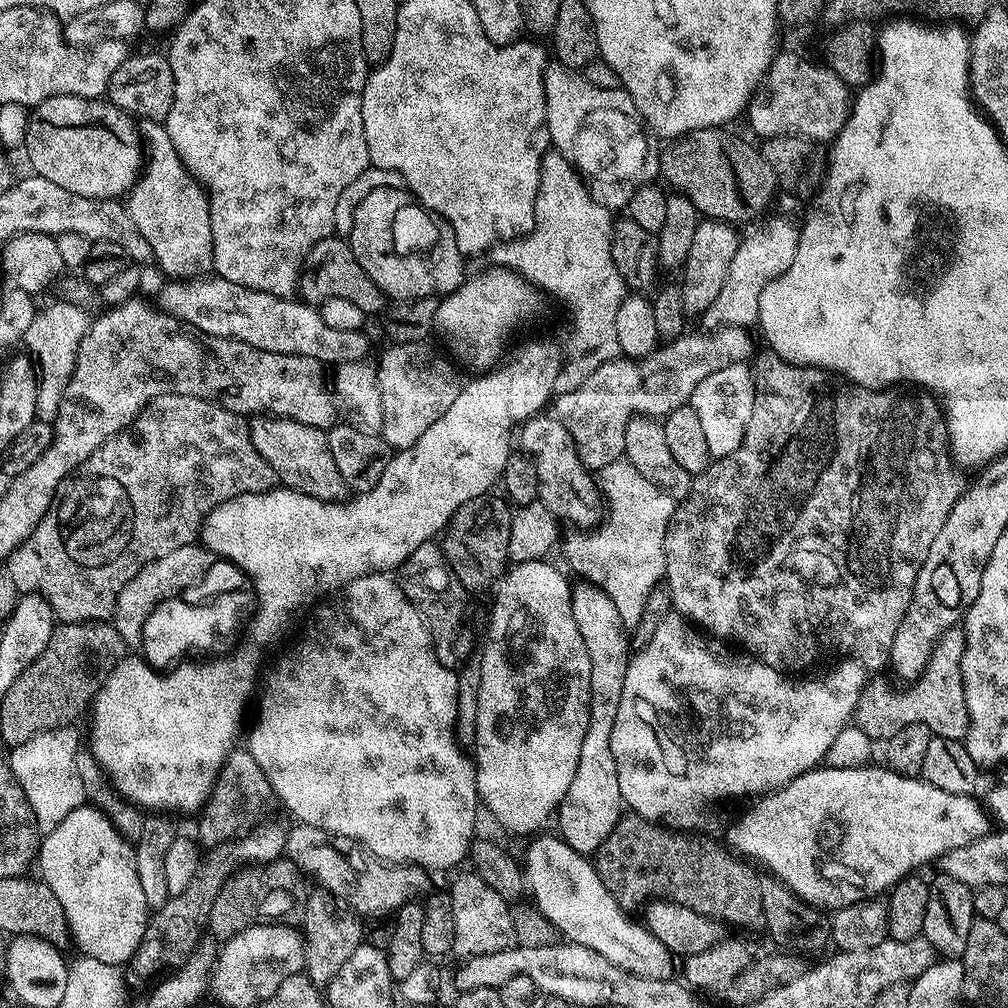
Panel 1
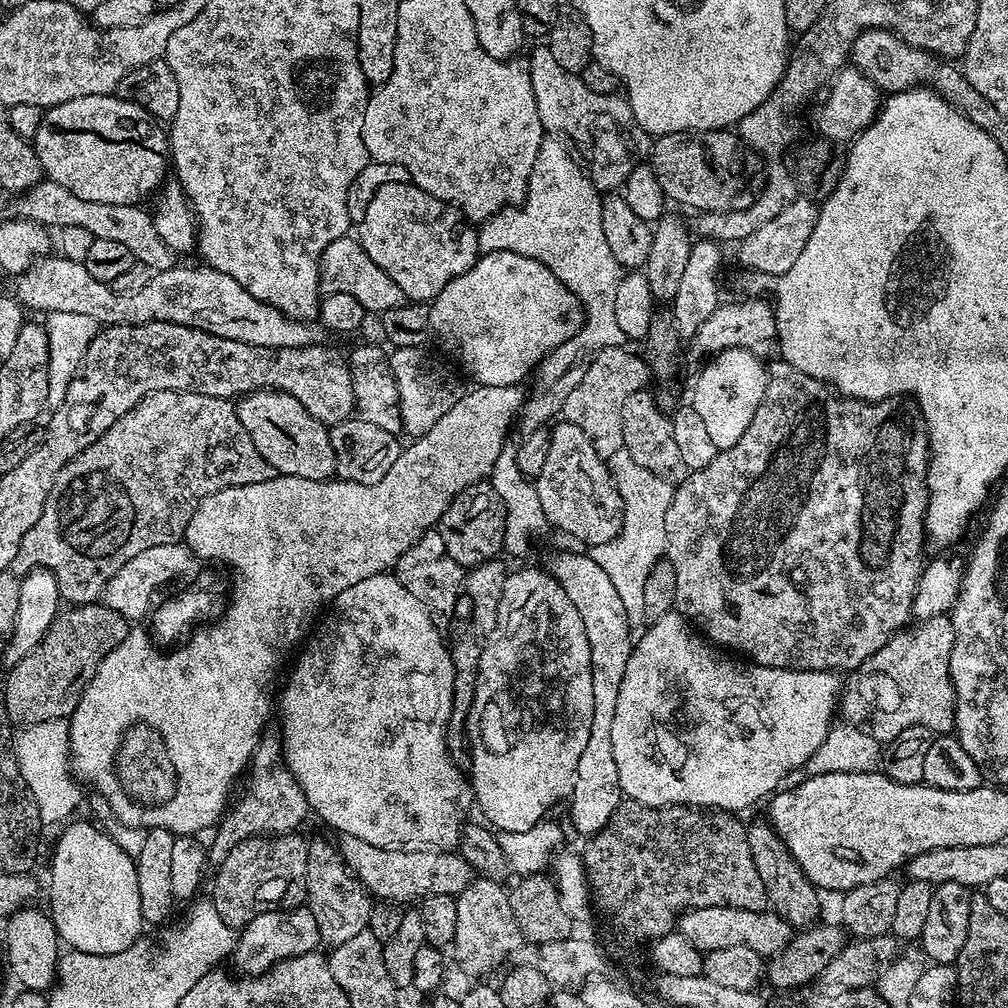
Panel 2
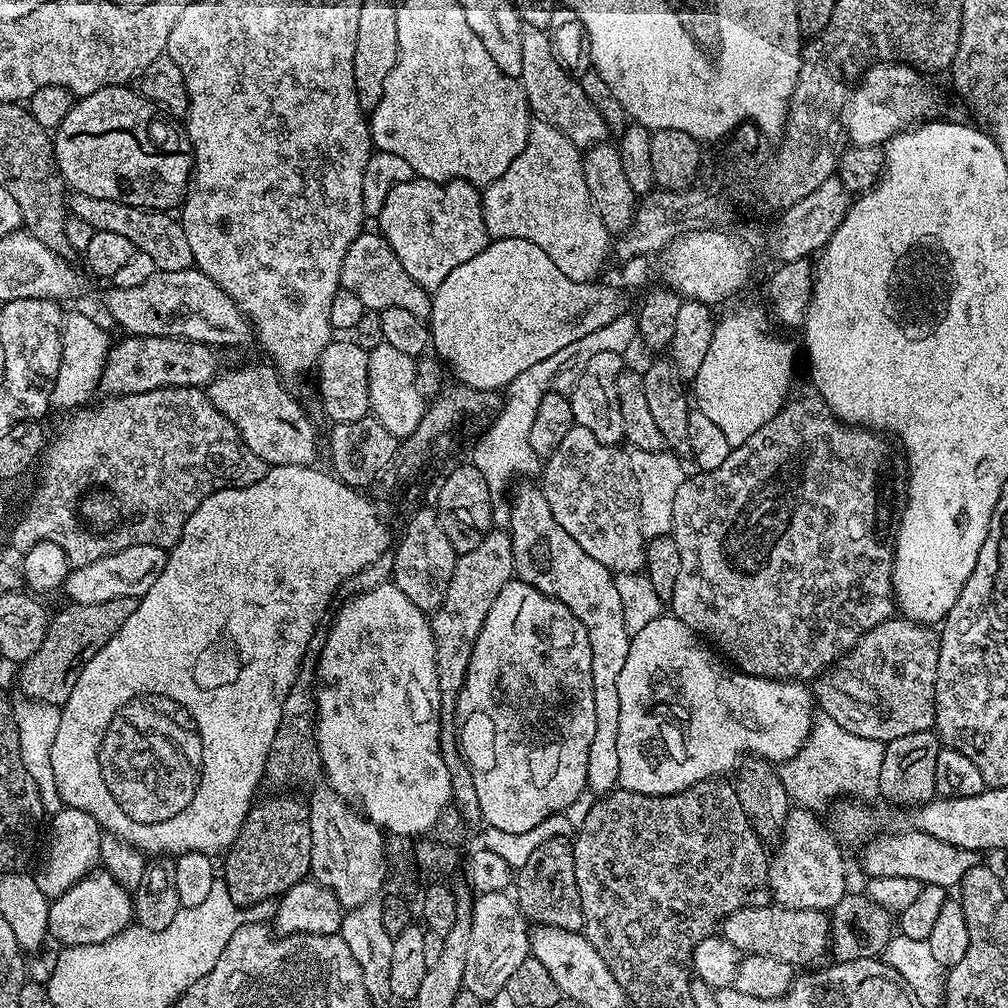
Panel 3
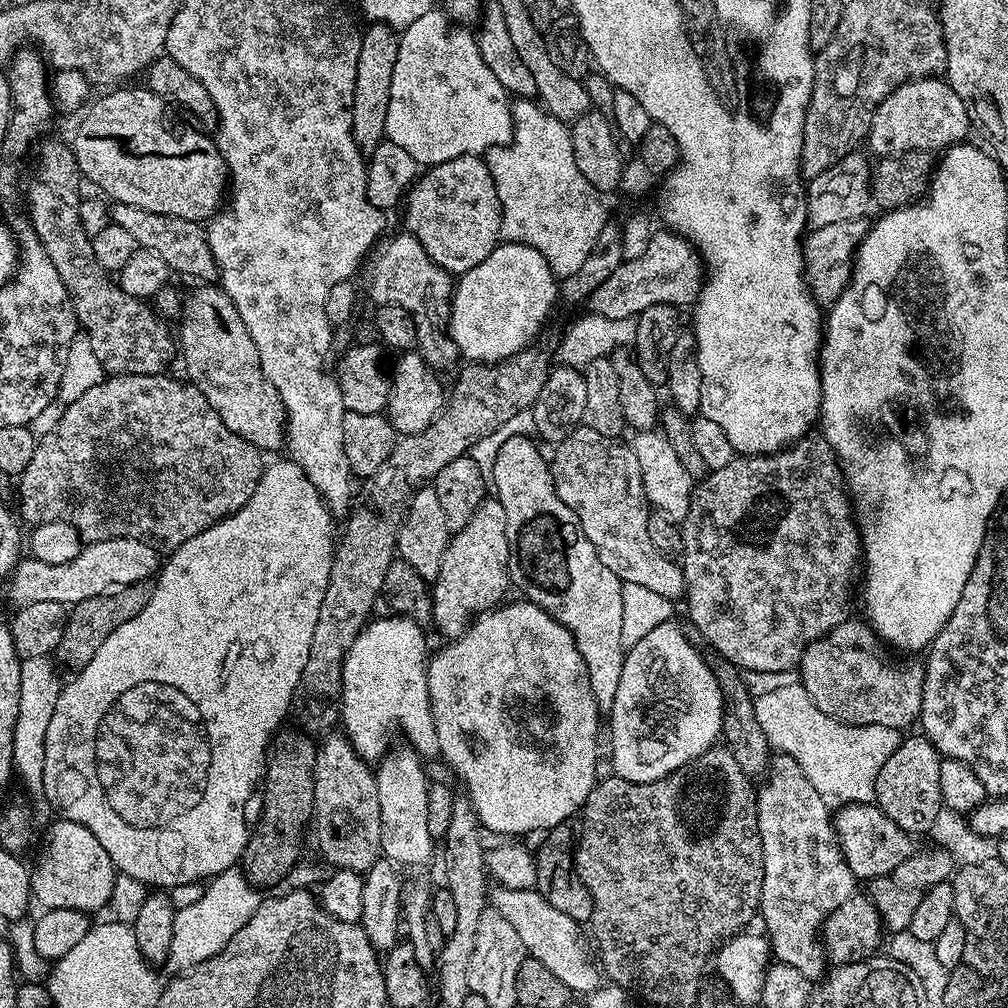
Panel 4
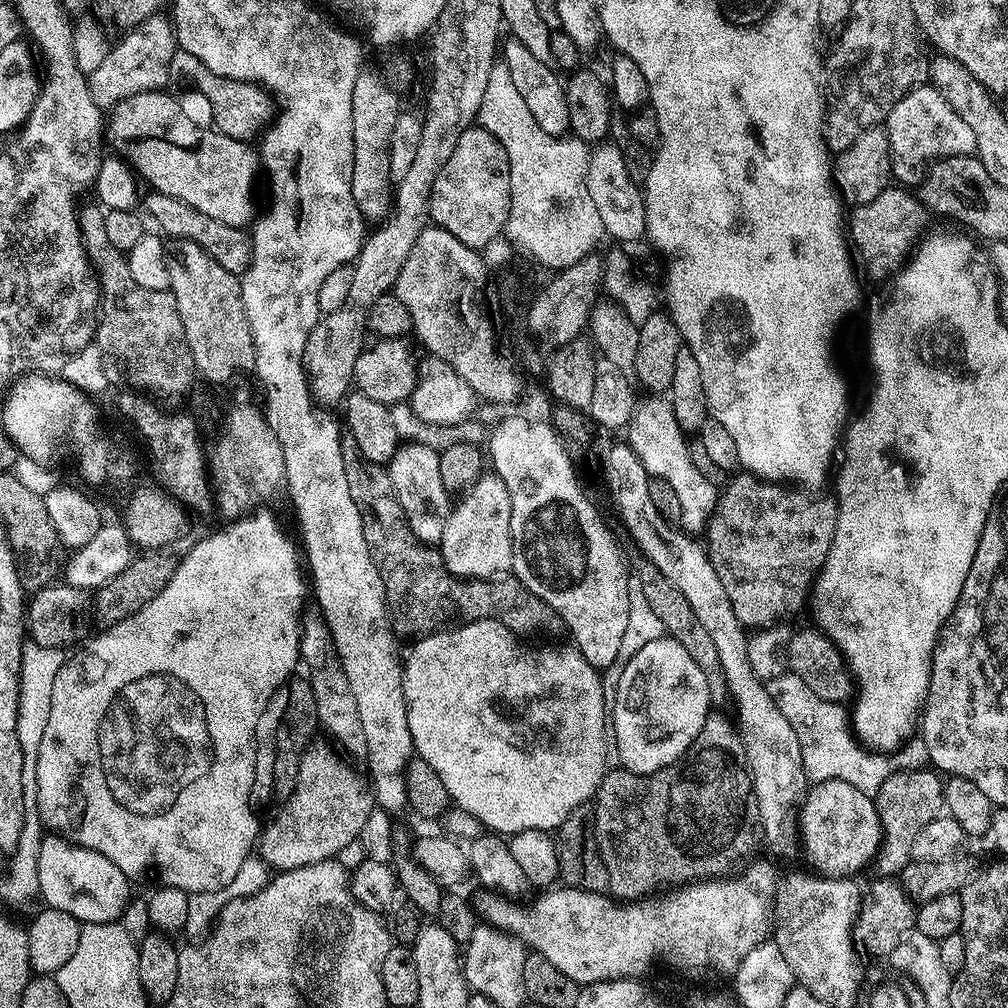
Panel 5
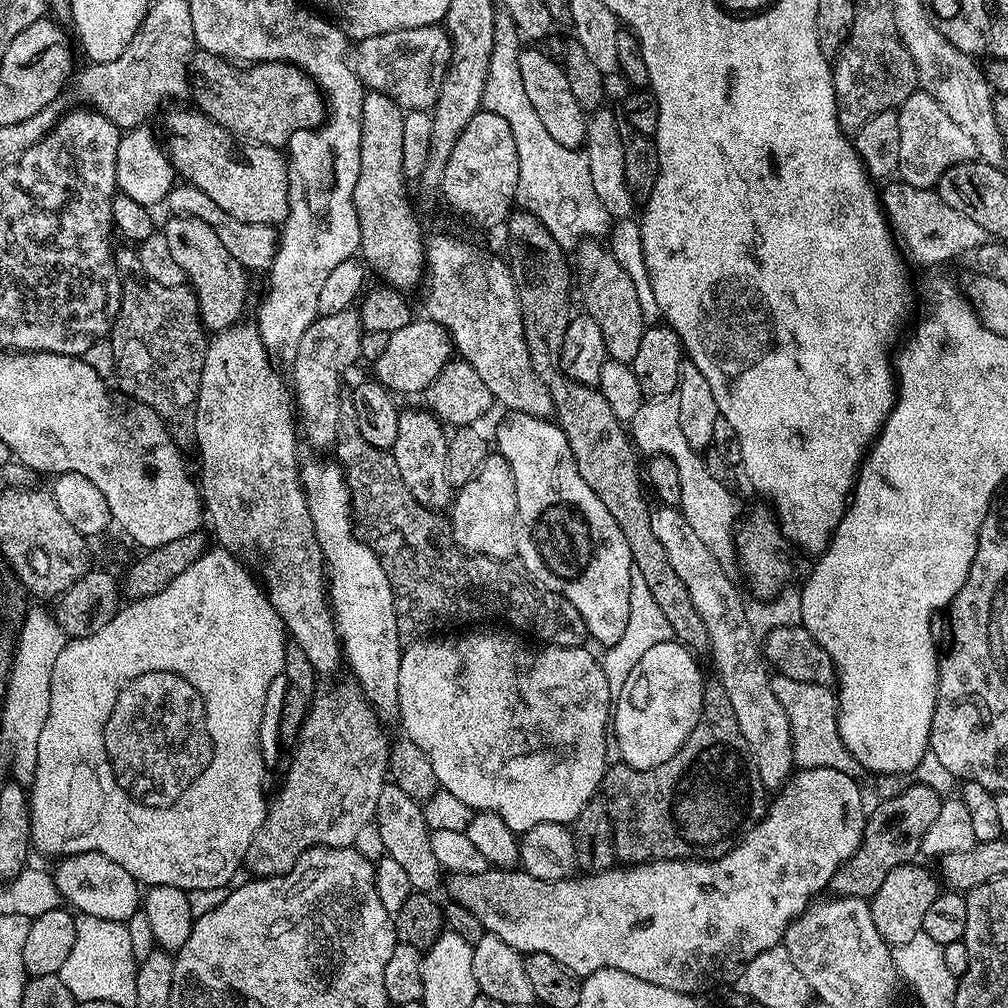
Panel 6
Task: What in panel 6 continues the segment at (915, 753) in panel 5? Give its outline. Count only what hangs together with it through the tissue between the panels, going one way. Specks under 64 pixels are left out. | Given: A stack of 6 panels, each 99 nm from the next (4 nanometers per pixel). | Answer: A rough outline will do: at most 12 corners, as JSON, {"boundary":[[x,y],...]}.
{"boundary":[[772,676],[795,767],[855,777],[838,734],[837,693]]}

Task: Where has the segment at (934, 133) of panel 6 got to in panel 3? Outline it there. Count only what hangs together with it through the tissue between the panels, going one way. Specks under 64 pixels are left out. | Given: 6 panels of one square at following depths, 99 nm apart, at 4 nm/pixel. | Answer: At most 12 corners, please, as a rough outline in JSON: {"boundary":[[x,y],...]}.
{"boundary":[[876,62],[849,91],[843,131],[883,146],[937,115],[903,62]]}

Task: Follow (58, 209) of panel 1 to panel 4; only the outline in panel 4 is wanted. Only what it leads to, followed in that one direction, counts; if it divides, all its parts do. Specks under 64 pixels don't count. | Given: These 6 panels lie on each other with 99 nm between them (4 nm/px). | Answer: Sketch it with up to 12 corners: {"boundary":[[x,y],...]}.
{"boundary":[[113,203],[111,223],[154,250],[173,273],[213,275],[195,220]]}

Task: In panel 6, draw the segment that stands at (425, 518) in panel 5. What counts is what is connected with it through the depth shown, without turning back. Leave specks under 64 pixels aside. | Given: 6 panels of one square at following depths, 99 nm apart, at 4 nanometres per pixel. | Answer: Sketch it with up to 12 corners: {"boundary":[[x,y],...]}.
{"boundary":[[401,411],[390,455],[424,508],[454,499],[448,436],[431,411]]}

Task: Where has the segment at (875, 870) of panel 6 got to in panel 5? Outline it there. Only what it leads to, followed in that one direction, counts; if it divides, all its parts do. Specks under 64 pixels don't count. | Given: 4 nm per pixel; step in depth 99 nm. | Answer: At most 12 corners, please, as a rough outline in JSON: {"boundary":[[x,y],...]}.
{"boundary":[[906,768],[874,799],[878,864],[892,878],[918,834],[945,811],[935,770]]}

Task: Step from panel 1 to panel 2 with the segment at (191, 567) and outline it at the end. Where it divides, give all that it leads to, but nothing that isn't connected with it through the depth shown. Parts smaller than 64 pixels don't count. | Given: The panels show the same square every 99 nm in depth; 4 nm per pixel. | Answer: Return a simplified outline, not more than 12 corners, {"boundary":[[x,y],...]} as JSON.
{"boundary":[[187,543],[150,546],[104,587],[129,622],[149,615],[159,588],[191,577]]}

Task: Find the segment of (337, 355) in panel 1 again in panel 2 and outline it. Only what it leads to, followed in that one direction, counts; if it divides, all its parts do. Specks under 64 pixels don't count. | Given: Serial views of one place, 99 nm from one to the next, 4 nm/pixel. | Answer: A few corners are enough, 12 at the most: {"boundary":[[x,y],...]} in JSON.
{"boundary":[[49,254],[15,277],[41,314],[161,320],[250,346],[321,343],[230,274],[173,266],[123,296]]}

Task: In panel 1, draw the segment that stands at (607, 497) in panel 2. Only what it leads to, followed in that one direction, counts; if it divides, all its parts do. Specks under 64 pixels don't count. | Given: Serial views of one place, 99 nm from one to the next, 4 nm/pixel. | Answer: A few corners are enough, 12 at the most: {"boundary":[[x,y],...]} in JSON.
{"boundary":[[552,414],[518,428],[538,500],[572,526],[602,512],[593,473]]}

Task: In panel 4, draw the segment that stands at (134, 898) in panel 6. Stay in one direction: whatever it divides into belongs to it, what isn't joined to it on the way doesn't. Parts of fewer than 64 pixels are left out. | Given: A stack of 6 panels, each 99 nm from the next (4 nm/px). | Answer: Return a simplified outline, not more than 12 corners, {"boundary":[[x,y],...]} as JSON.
{"boundary":[[59,818],[30,868],[35,903],[107,909],[118,873],[86,826]]}

